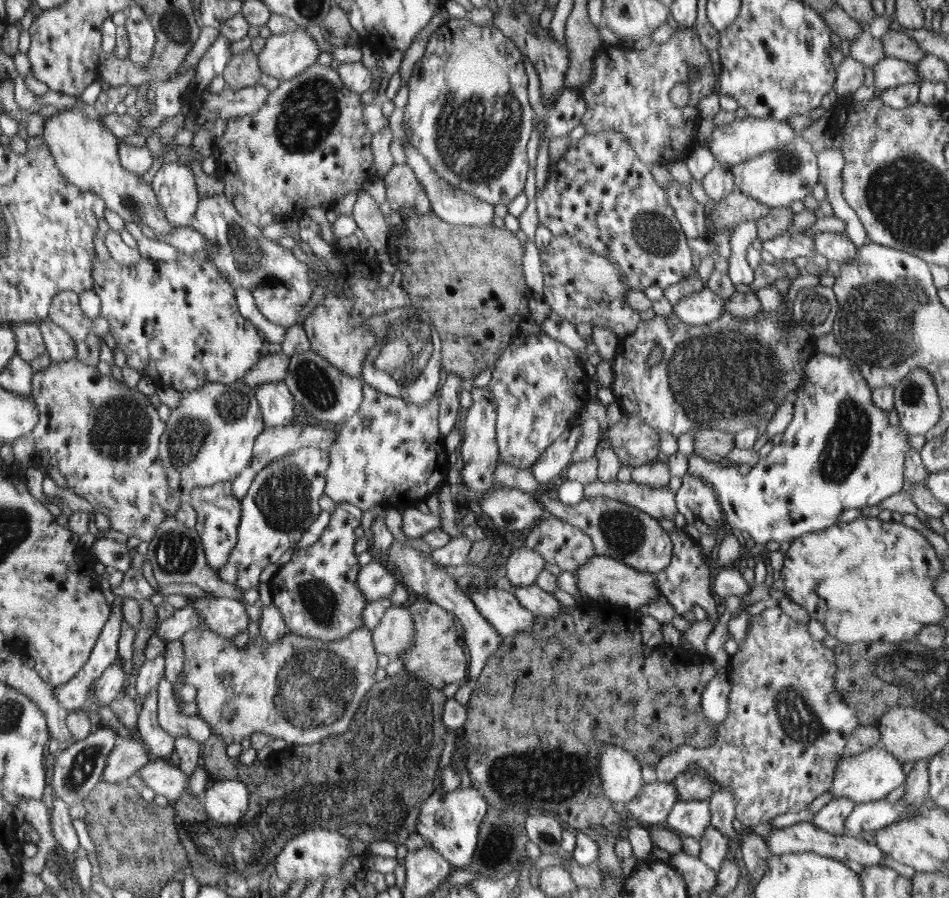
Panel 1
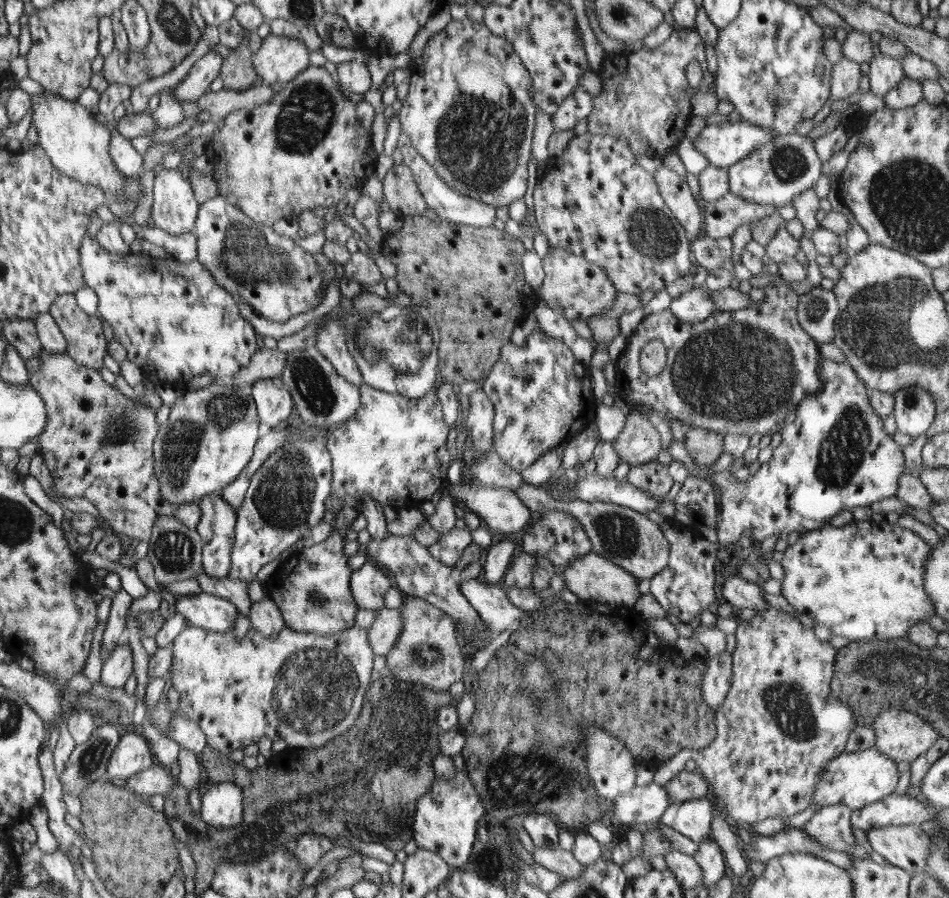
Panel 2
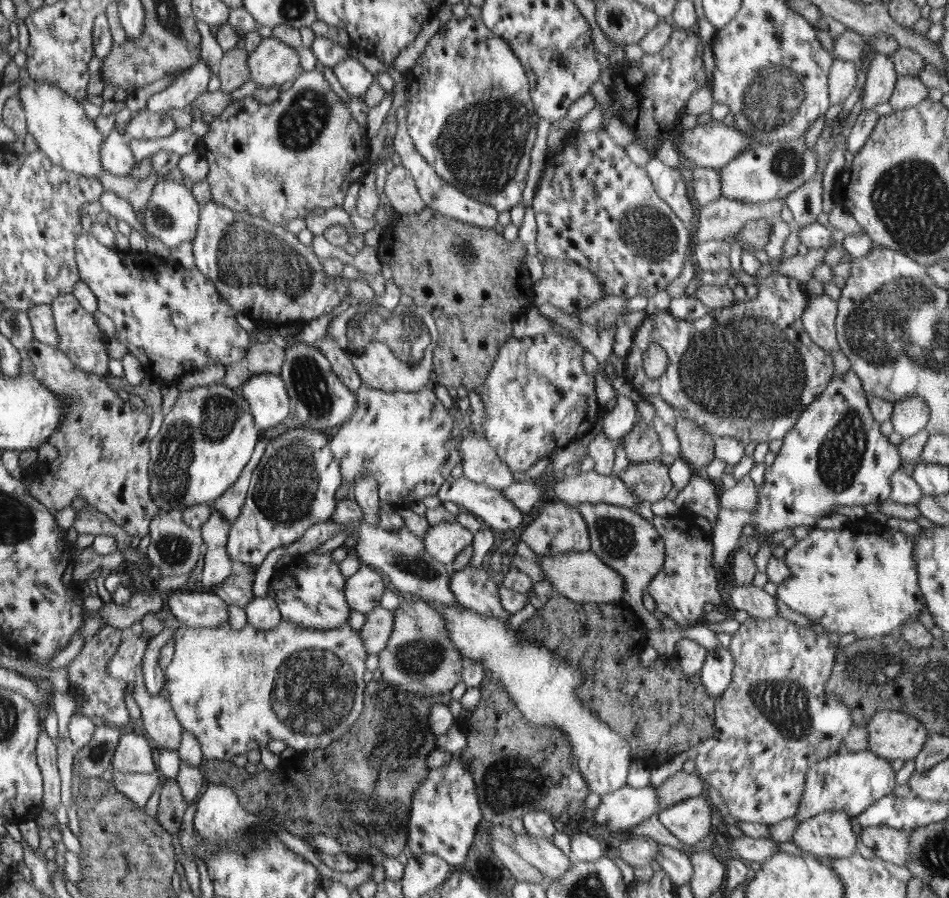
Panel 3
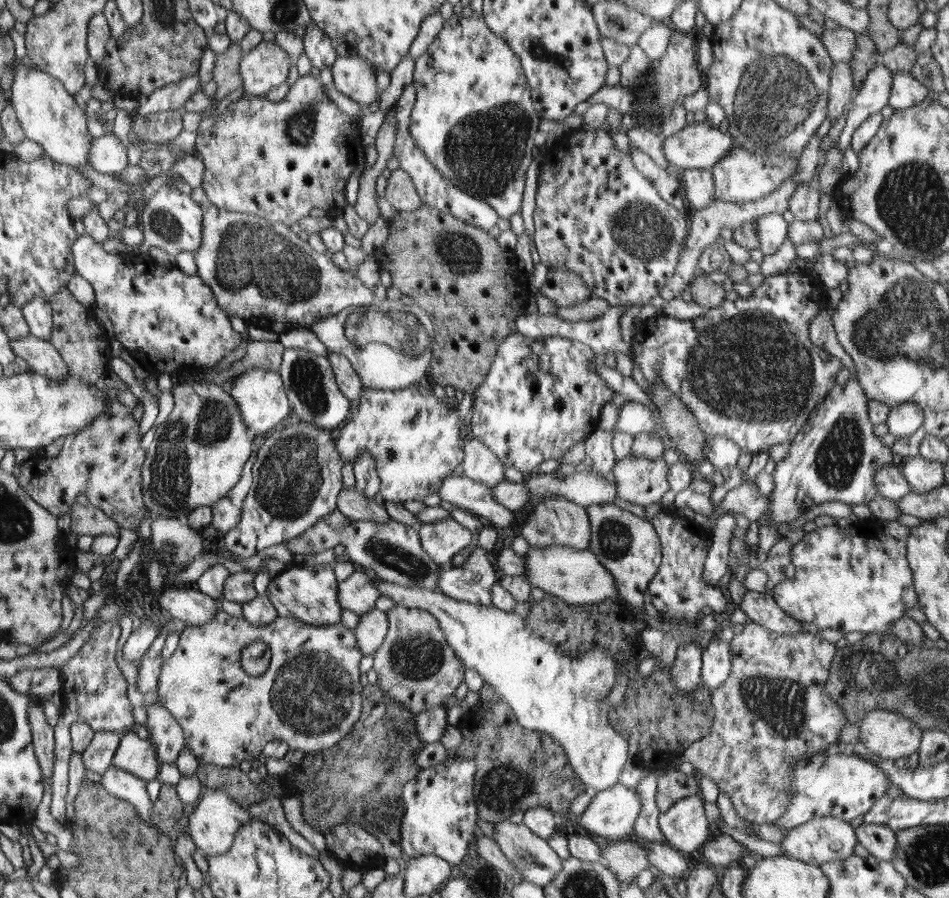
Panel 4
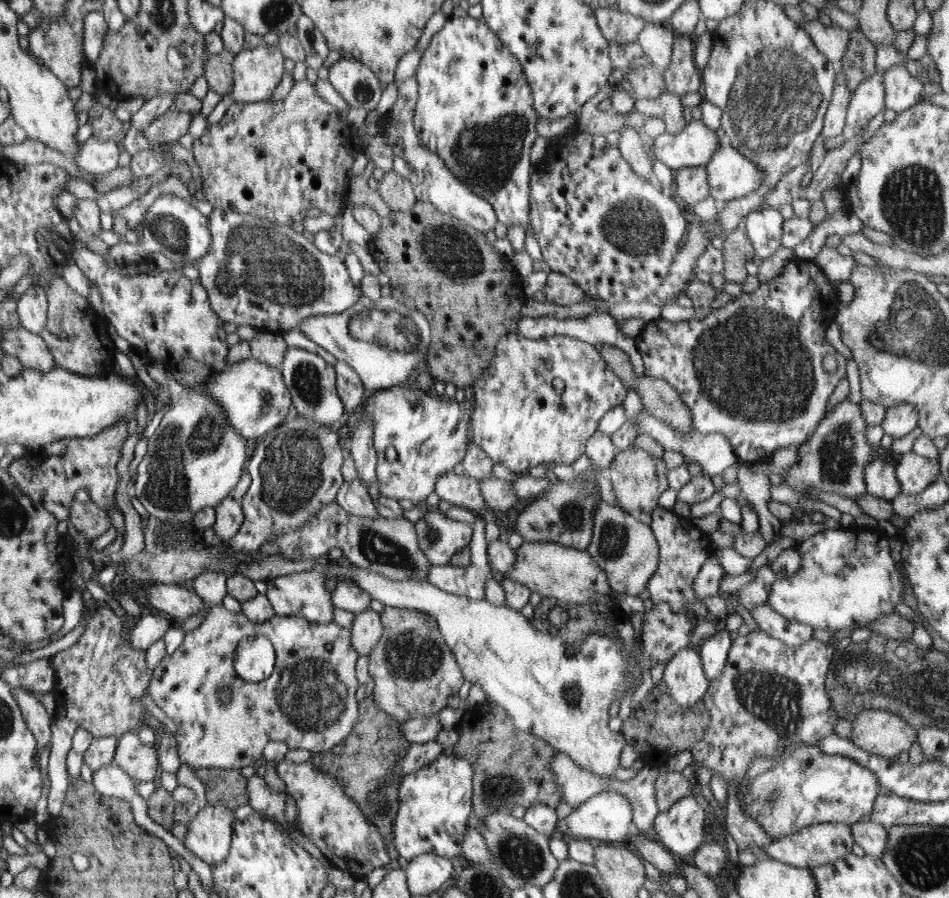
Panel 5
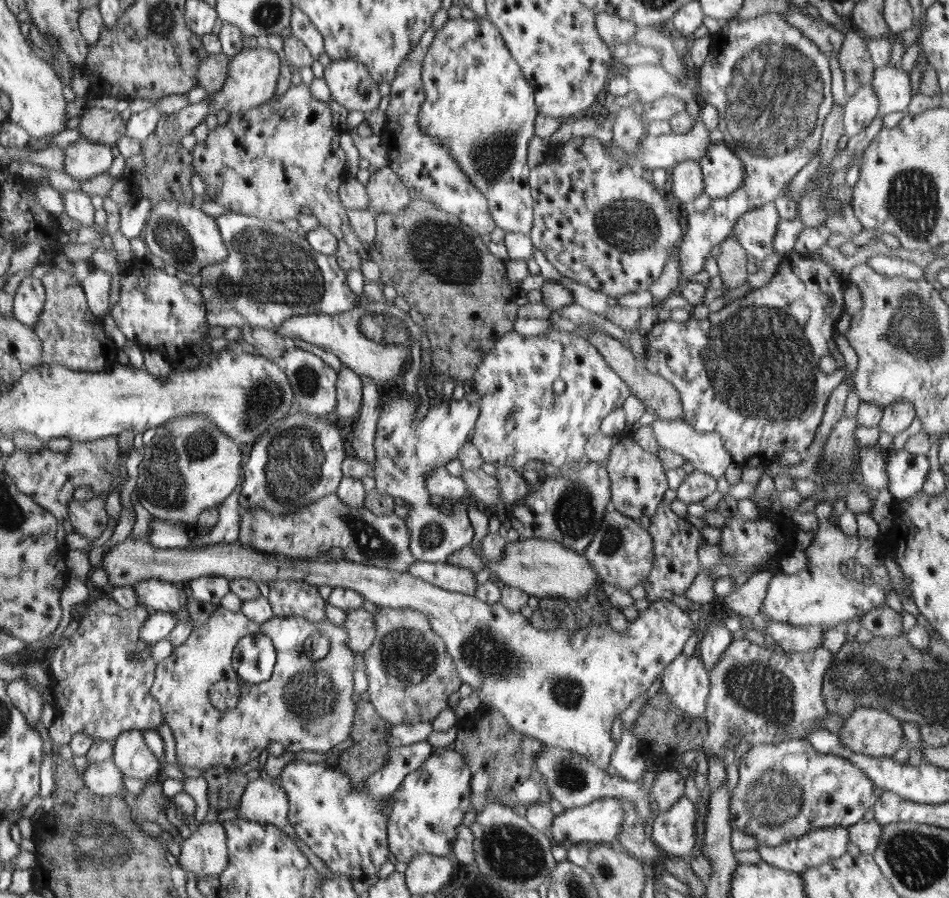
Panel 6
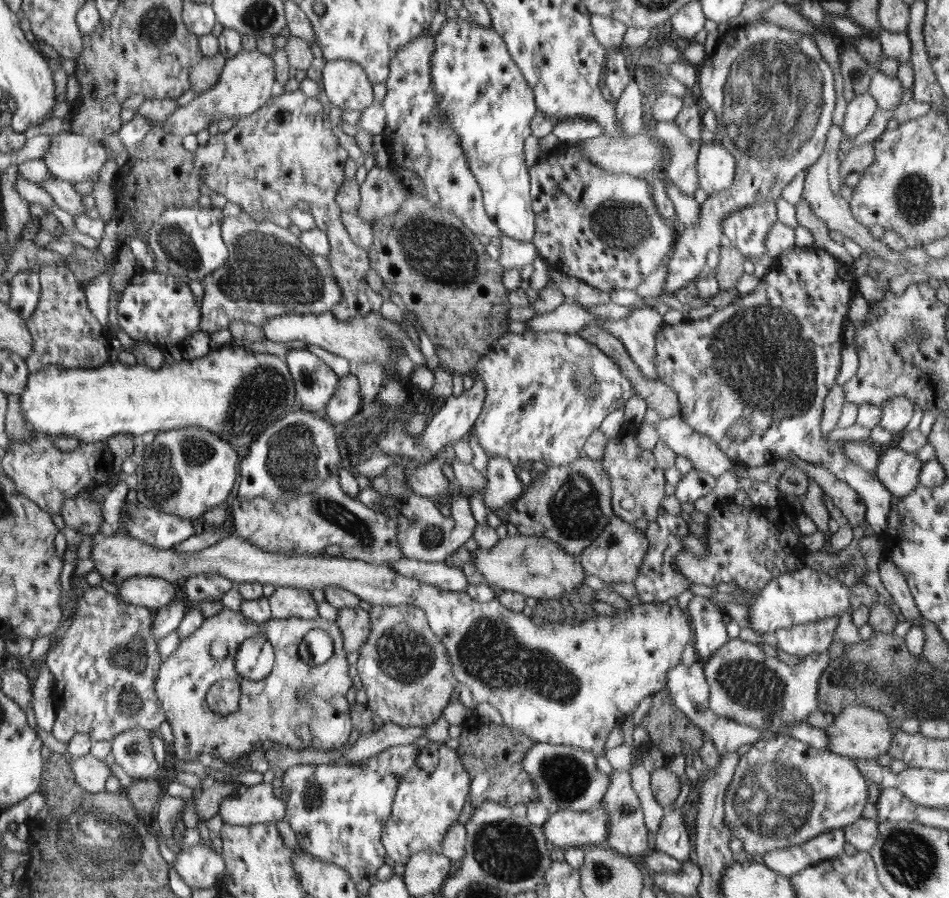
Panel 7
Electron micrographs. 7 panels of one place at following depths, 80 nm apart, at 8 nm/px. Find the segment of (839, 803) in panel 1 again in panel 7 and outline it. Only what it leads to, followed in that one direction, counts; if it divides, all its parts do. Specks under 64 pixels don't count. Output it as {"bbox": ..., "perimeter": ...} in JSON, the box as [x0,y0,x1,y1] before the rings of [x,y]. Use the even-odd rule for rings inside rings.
{"bbox":[764,829,846,877],"perimeter":[[[832,829],[799,845],[764,851],[764,864],[782,876],[792,877],[809,865],[839,857],[846,841],[843,829]]]}

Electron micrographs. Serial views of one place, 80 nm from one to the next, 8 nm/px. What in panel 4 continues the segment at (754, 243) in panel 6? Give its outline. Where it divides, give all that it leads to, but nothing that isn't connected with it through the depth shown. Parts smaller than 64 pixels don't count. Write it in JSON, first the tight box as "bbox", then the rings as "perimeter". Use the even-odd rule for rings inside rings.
{"bbox":[756,214,788,255],"perimeter":[[[768,214],[757,219],[756,232],[763,255],[772,255],[787,240],[788,222],[780,214]]]}

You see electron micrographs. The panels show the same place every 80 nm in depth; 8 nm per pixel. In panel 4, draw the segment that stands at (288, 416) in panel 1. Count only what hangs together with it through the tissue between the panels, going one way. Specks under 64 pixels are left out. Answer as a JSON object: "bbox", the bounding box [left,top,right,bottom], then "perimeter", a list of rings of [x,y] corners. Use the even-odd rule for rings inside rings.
{"bbox":[226,368,291,434],"perimeter":[[[249,368],[239,374],[226,390],[235,398],[243,414],[243,421],[254,431],[254,434],[264,434],[272,431],[276,424],[280,424],[288,412],[291,402],[288,391],[285,389],[284,380],[278,371],[264,370],[262,368]]]}

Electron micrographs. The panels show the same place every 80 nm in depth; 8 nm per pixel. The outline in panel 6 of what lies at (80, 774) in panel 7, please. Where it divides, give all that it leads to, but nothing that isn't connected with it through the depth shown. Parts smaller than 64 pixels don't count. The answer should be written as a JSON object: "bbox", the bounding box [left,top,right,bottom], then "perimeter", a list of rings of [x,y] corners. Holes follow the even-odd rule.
{"bbox":[84,759,127,795],"perimeter":[[[113,759],[105,760],[104,762],[88,762],[84,776],[86,786],[94,794],[100,795],[127,795],[124,788],[123,772],[115,765]]]}

